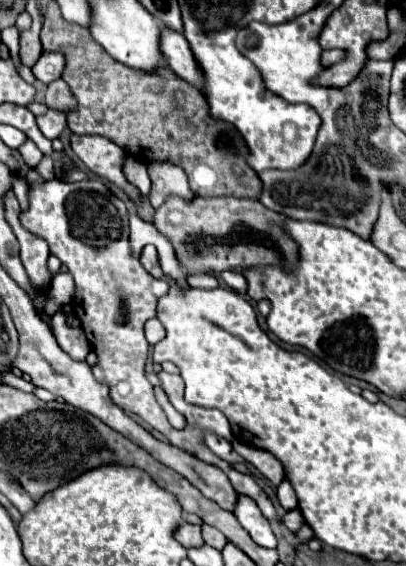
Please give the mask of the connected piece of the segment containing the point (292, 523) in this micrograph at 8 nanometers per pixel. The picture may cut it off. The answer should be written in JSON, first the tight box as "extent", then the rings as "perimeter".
{"extent":[283,509,303,531],"perimeter":[[[299,509],[287,511],[285,517],[283,517],[283,521],[285,521],[285,525],[287,525],[289,531],[297,531],[297,529],[301,527],[301,523],[303,523],[303,519],[301,519],[301,511],[299,511]]]}

